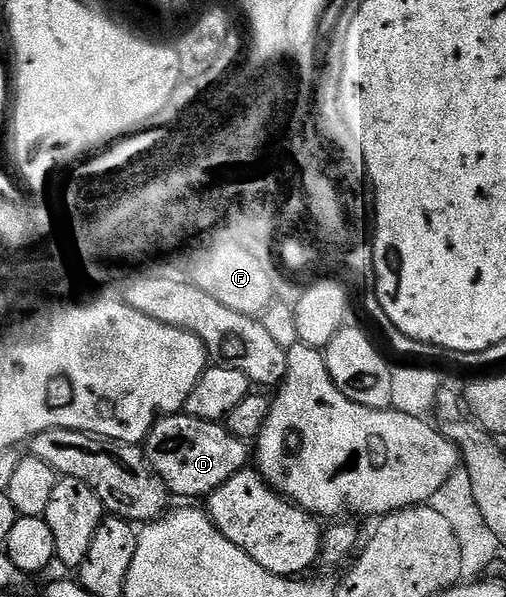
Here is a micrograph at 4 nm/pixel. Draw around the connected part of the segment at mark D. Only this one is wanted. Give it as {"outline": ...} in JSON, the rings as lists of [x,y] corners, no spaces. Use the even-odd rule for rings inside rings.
{"outline":[[[184,411],[158,416],[143,442],[143,452],[149,466],[174,498],[208,498],[251,461],[250,446],[231,435],[224,423],[195,419]]]}

